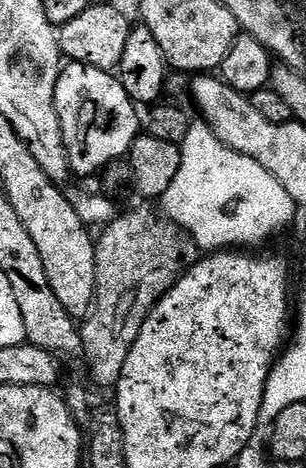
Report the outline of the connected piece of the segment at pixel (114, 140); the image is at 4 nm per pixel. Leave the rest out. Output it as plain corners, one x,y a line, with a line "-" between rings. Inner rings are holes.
79,62
63,65
54,103
60,116
60,132
64,136
70,169
75,175
82,178
97,175
109,162
117,162
129,155
130,145
140,133
140,110
111,71

